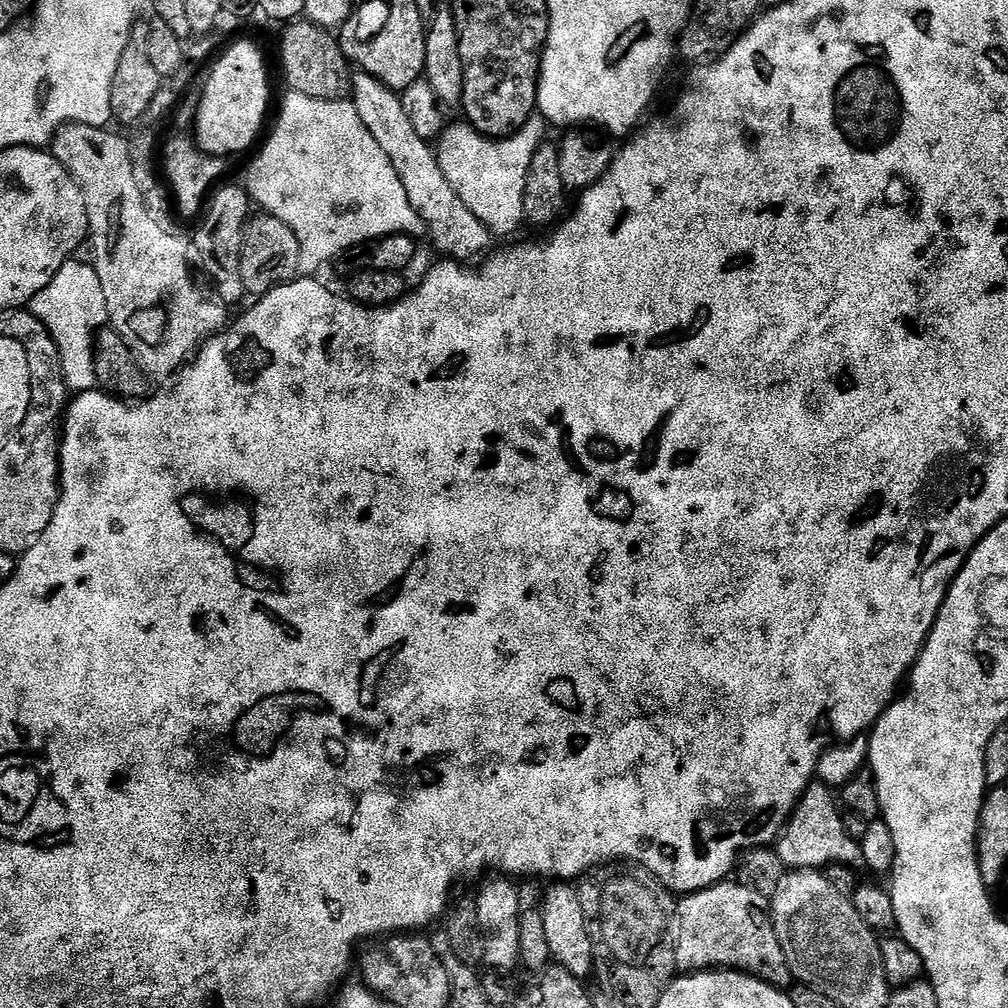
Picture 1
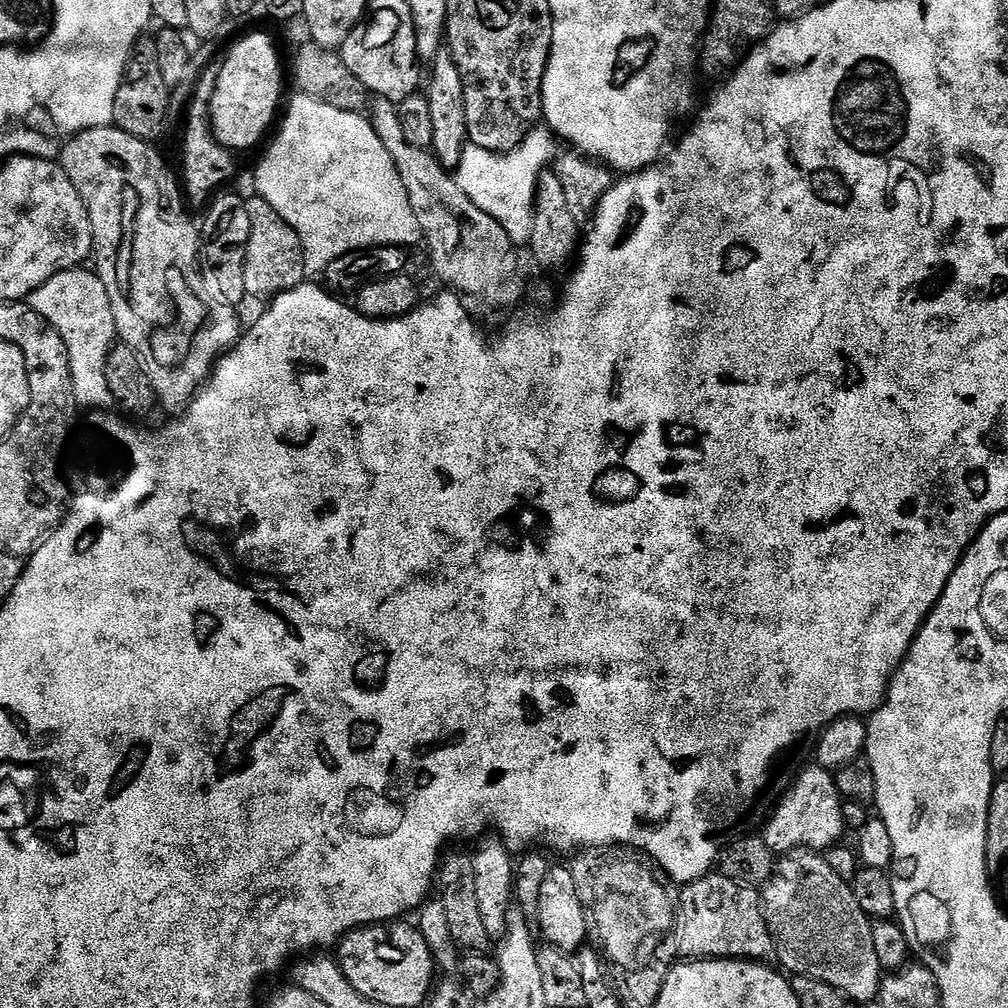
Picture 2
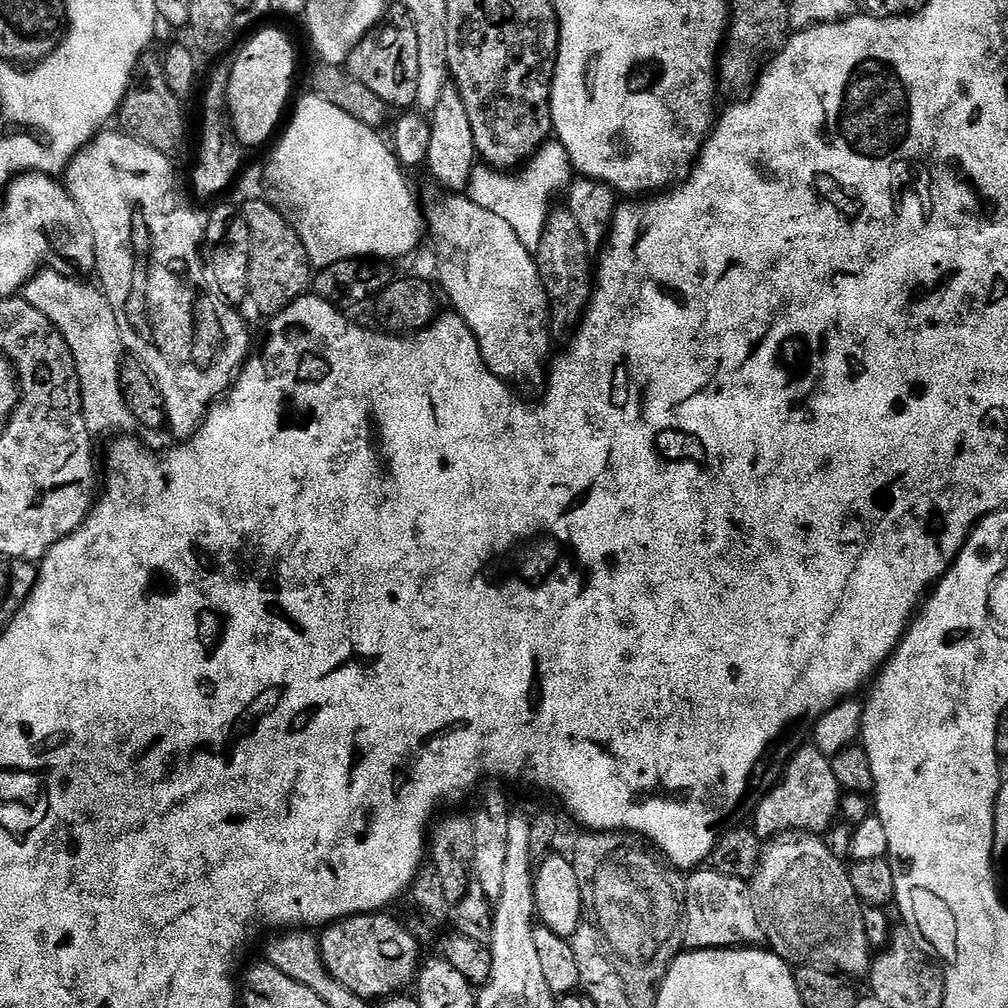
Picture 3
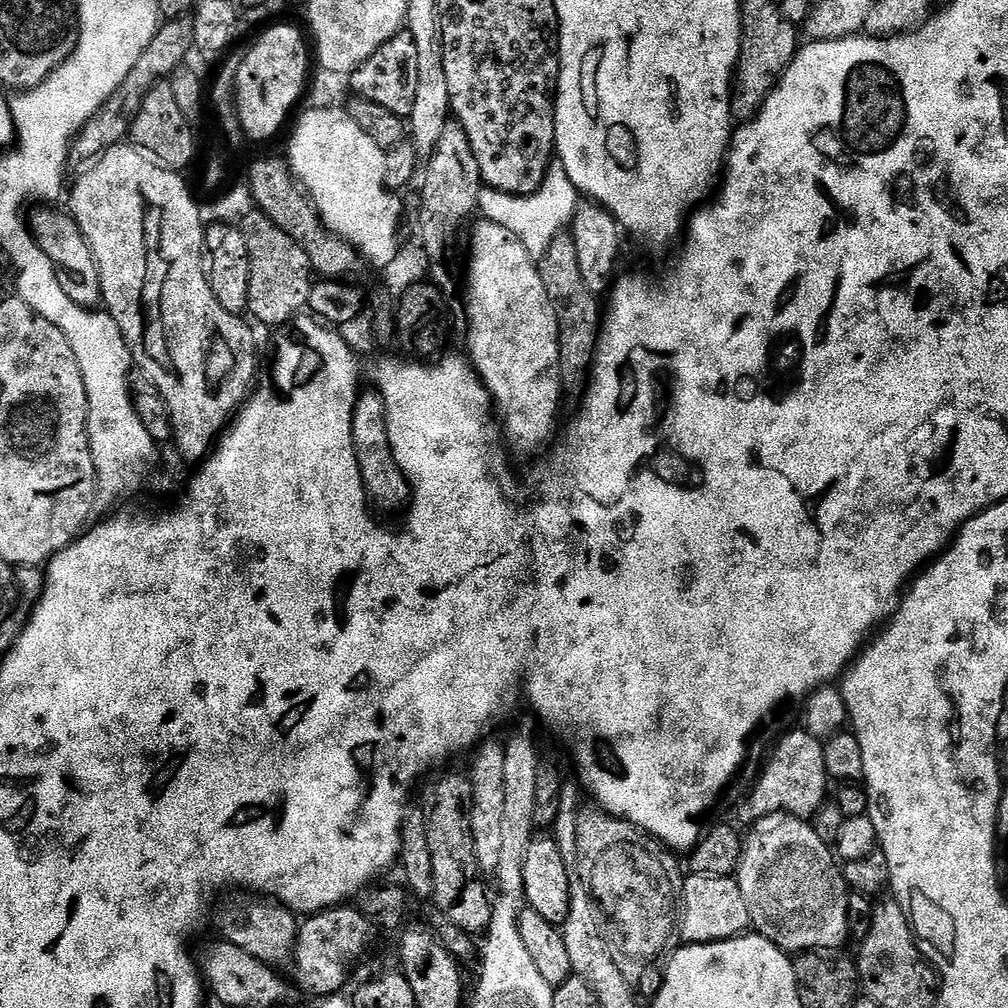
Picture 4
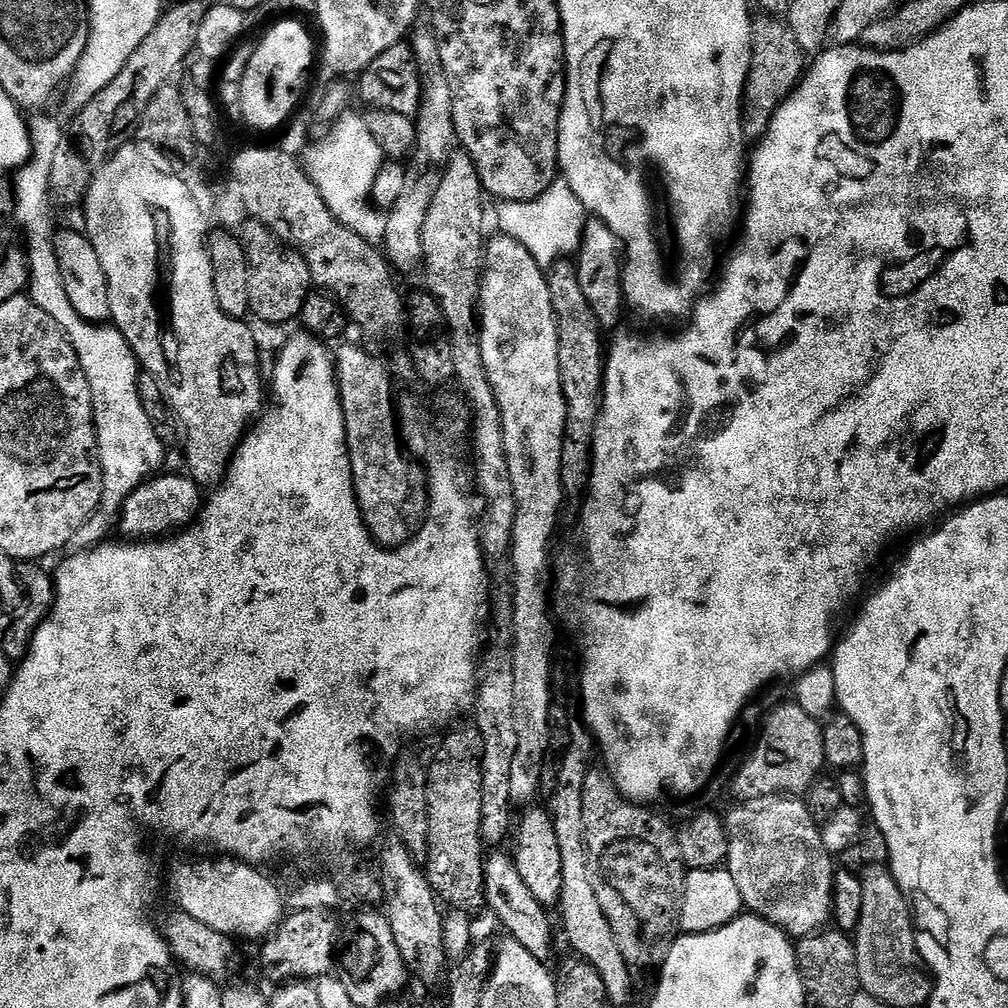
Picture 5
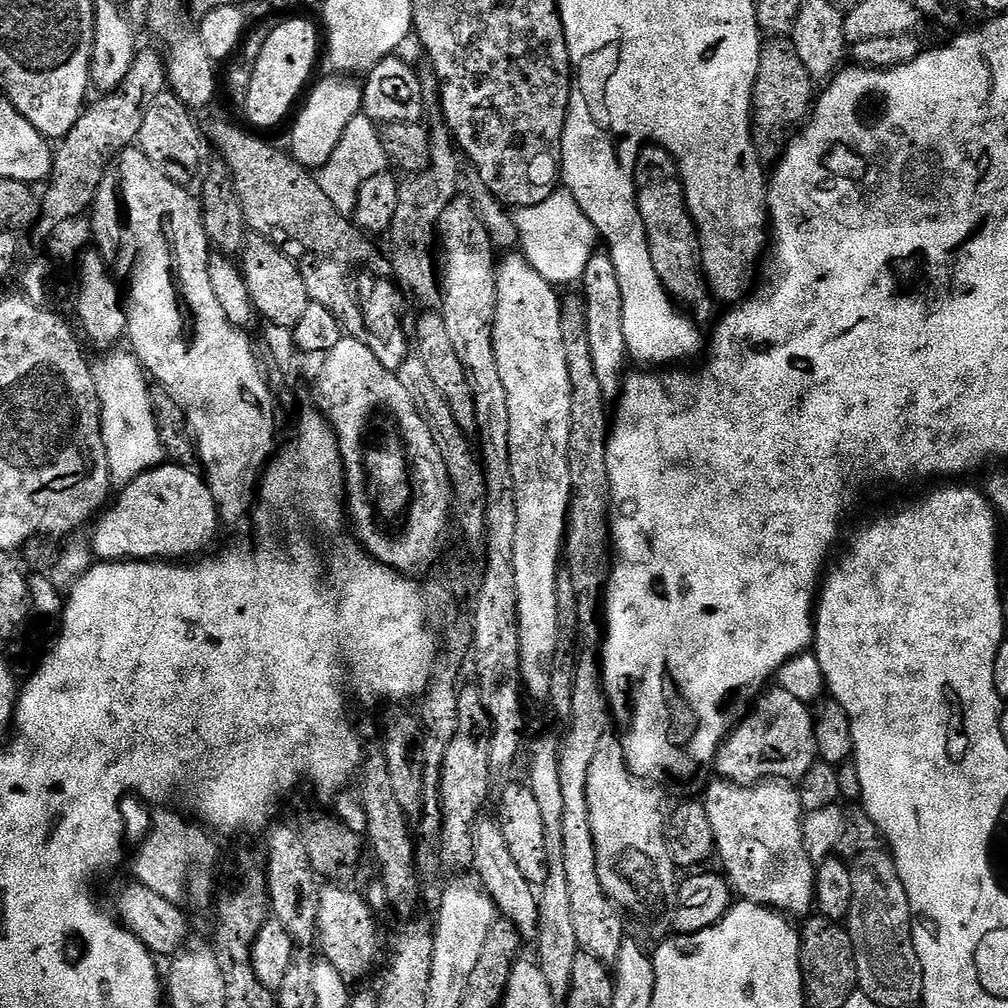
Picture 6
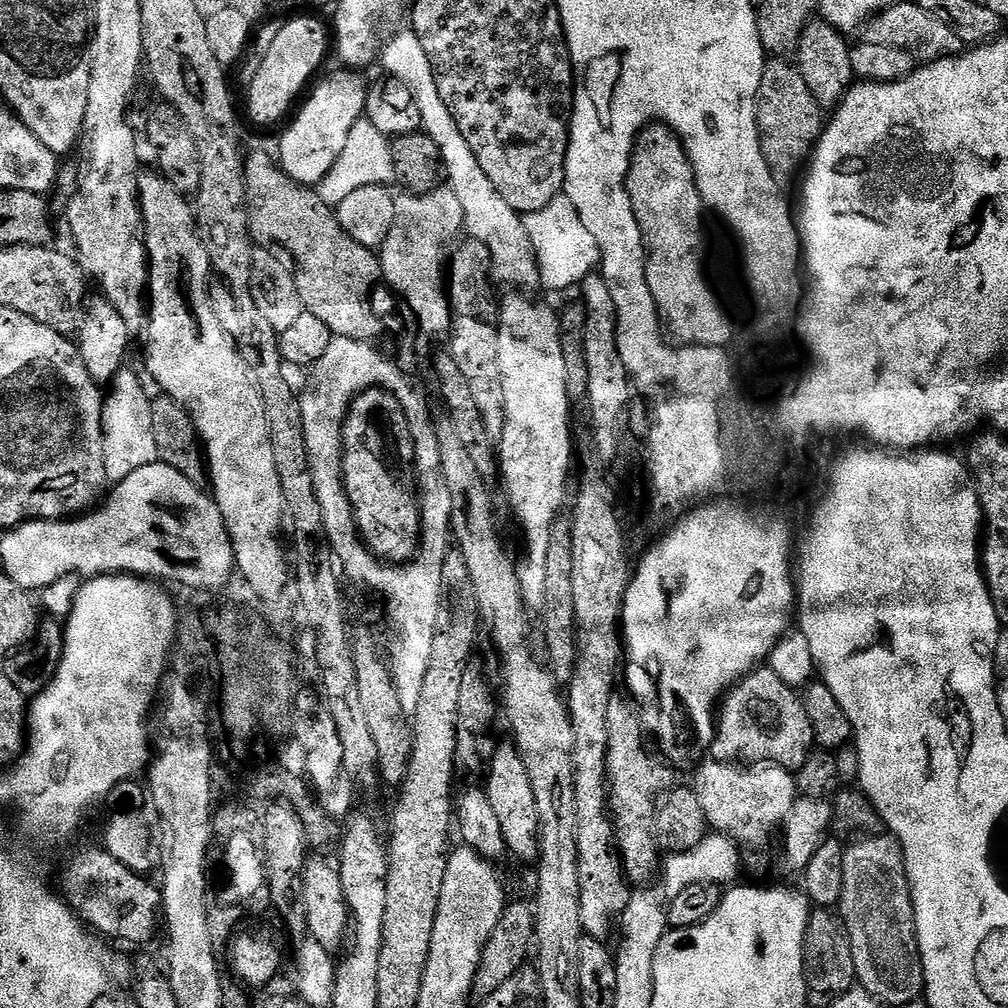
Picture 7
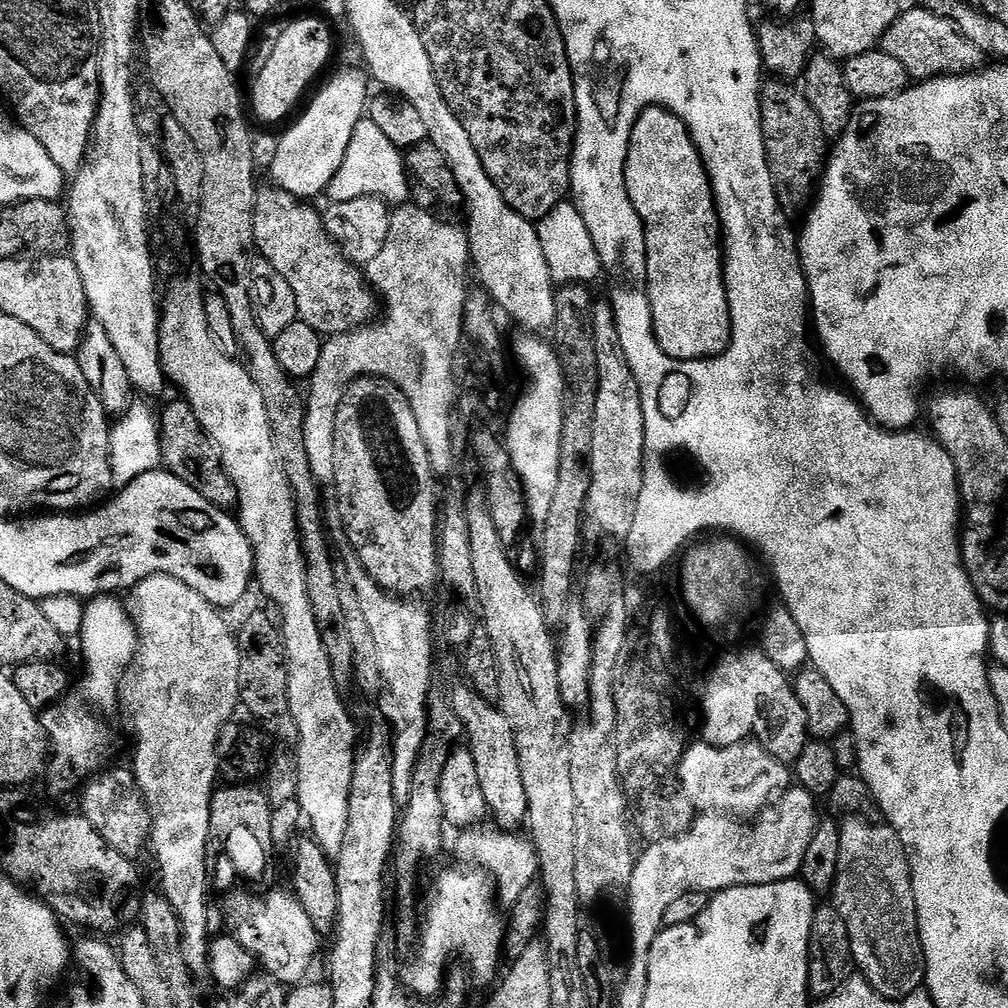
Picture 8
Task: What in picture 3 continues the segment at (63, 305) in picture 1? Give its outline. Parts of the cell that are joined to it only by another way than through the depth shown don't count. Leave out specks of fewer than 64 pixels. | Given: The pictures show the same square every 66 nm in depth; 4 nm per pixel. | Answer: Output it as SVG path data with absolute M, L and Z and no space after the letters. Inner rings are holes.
M41 270L33 275L32 279L29 280L22 289L22 298L26 302L30 302L30 306L34 306L34 310L42 310L42 314L46 314L46 318L50 318L50 322L59 330L62 334L62 338L66 338L66 346L70 346L70 354L74 354L74 366L78 370L78 382L80 383L80 389L82 390L82 410L84 411L86 426L88 427L89 432L96 438L106 435L107 432L116 432L112 434L127 433L129 431L128 427L133 427L134 421L130 414L130 410L126 406L126 398L122 394L122 386L120 385L120 366L126 359L126 349L122 342L122 334L118 330L118 318L114 318L114 310L99 287L93 286L93 288L91 288L91 286L88 285L88 282L85 282L83 279L69 278L59 270L53 270L53 272L48 271L49 270Z

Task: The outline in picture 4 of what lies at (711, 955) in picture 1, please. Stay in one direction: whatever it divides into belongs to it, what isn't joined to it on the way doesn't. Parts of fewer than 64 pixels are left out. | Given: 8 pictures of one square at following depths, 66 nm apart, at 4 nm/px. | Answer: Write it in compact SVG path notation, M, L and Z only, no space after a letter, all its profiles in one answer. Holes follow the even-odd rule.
M689 875L684 881L682 893L682 911L678 916L678 936L684 944L713 944L715 940L729 940L743 936L749 931L752 919L750 910L746 910L746 898L736 885L732 876L698 876Z

